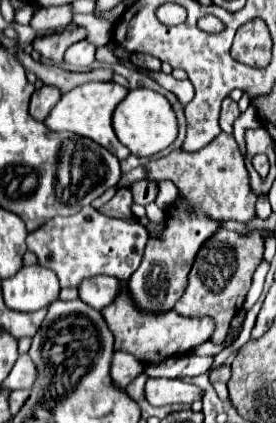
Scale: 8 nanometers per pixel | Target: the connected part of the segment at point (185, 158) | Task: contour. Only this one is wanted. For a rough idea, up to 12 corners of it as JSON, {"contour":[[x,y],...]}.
{"contour":[[233,136],[145,165],[171,180],[163,240],[149,238],[129,296],[169,312],[213,220],[251,220]]}

